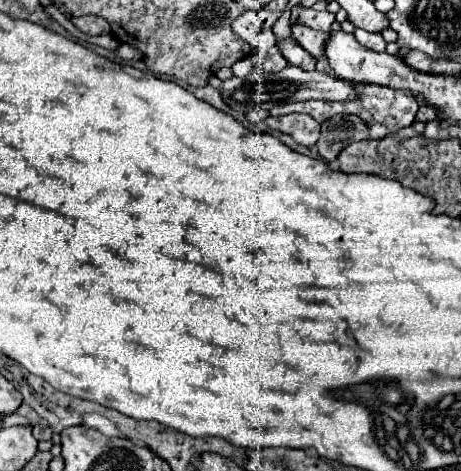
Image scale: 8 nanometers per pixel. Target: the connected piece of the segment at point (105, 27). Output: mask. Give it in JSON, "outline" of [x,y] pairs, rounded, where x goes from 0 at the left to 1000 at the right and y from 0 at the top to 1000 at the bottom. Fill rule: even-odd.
{"outline":[[[171,34],[171,38],[154,38],[154,47],[184,72],[236,72],[241,59],[236,51],[219,38],[219,34]]]}

